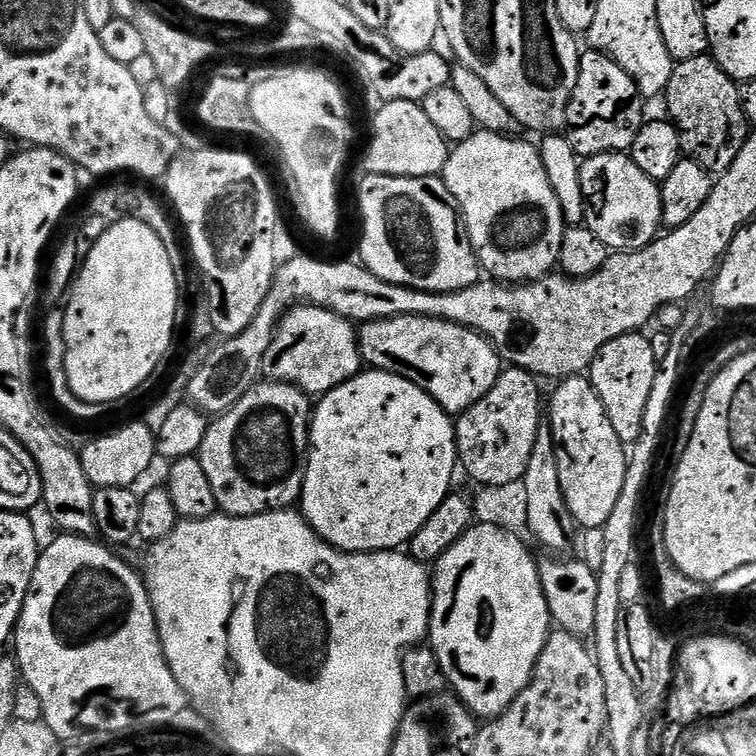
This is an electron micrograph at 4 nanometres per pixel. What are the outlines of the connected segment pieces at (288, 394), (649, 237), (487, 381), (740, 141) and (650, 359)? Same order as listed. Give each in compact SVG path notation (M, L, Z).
M258 382L244 395L230 411L217 415L209 423L206 438L202 438L202 446L198 459L202 462L202 470L206 470L206 478L210 478L210 487L214 490L217 509L226 516L256 516L259 512L270 512L277 508L291 509L299 501L304 485L304 469L308 467L308 453L310 451L310 433L312 430L312 414L314 404L309 393L293 384L277 384L275 382Z
M603 152L581 163L584 224L613 252L637 252L651 244L662 232L661 185L651 180L623 152Z
M395 316L389 320L370 320L361 323L358 328L360 337L360 359L365 365L382 372L393 372L410 382L414 382L442 410L449 414L459 414L468 411L479 402L498 382L502 371L500 353L486 337L478 335L461 324L446 322L438 318L426 318L425 316Z
M711 55L681 60L675 65L666 91L667 119L680 134L683 155L695 164L701 164L709 174L730 170L734 158L748 141L750 125L742 114L740 84L720 69L720 63Z
M627 332L624 336L614 338L598 350L590 369L590 379L602 406L606 406L606 418L614 426L614 434L626 446L635 444L642 434L643 418L646 404L654 387L654 378L658 362L654 358L651 339L640 332Z

